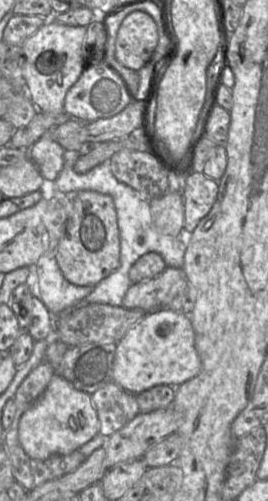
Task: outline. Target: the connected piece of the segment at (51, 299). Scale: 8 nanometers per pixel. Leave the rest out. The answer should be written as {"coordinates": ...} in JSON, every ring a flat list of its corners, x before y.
{"coordinates":[[45,254,35,264,39,299,54,317,62,310,87,297,91,286,76,286,63,276,54,254]]}

